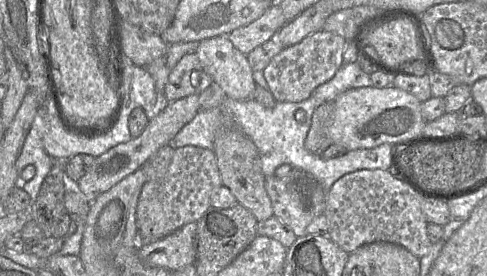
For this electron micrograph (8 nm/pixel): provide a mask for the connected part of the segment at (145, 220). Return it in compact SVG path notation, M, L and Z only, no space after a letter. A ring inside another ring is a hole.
M189 145L175 148L165 177L146 181L142 187L136 210L138 245L142 240L148 244L188 223L197 223L211 207L212 190L222 185L214 150Z

